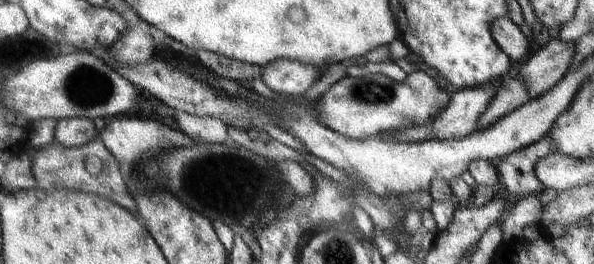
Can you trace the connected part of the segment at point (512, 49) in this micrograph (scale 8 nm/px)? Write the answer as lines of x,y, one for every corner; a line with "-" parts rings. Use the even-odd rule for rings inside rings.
498,18
490,23
490,33
498,47
510,57
511,61
519,61
530,51
529,41
512,19

